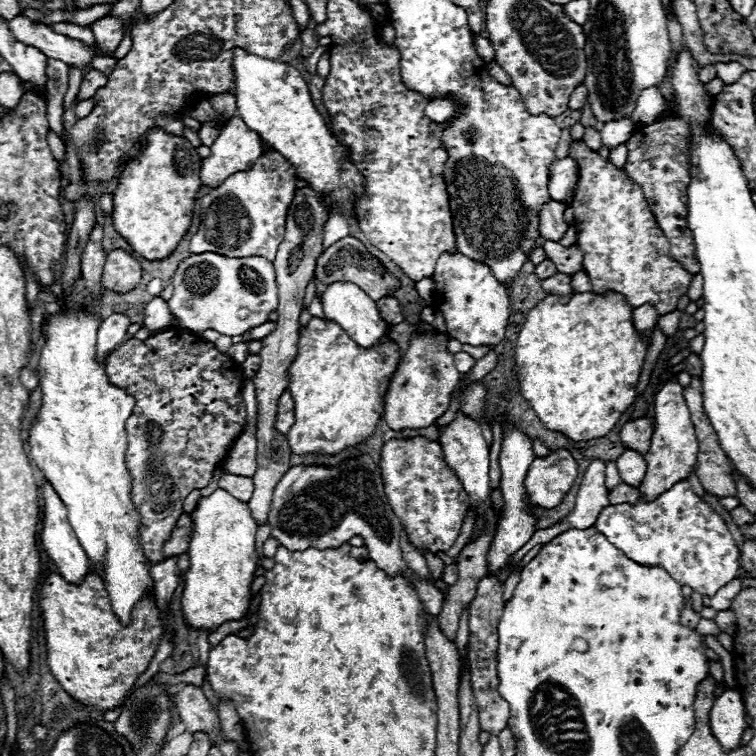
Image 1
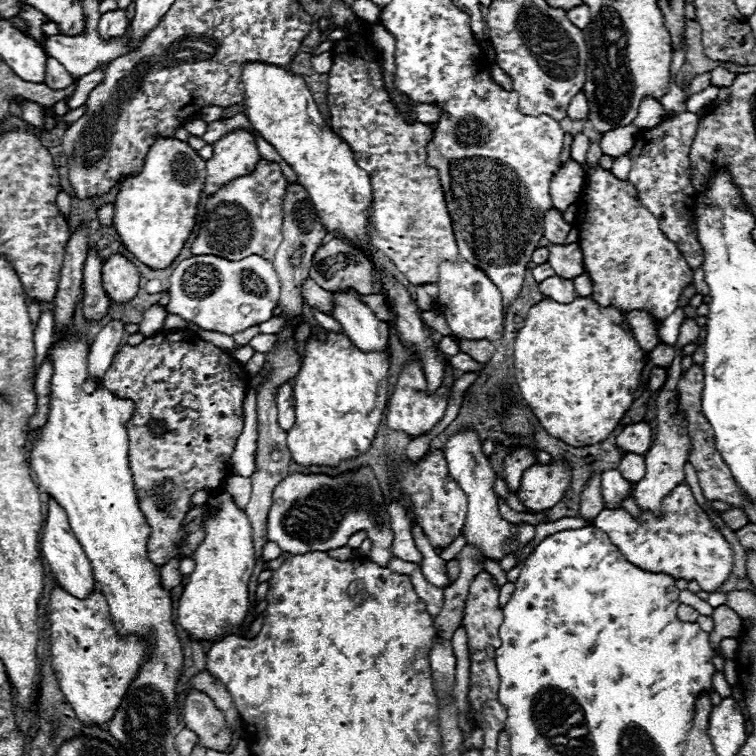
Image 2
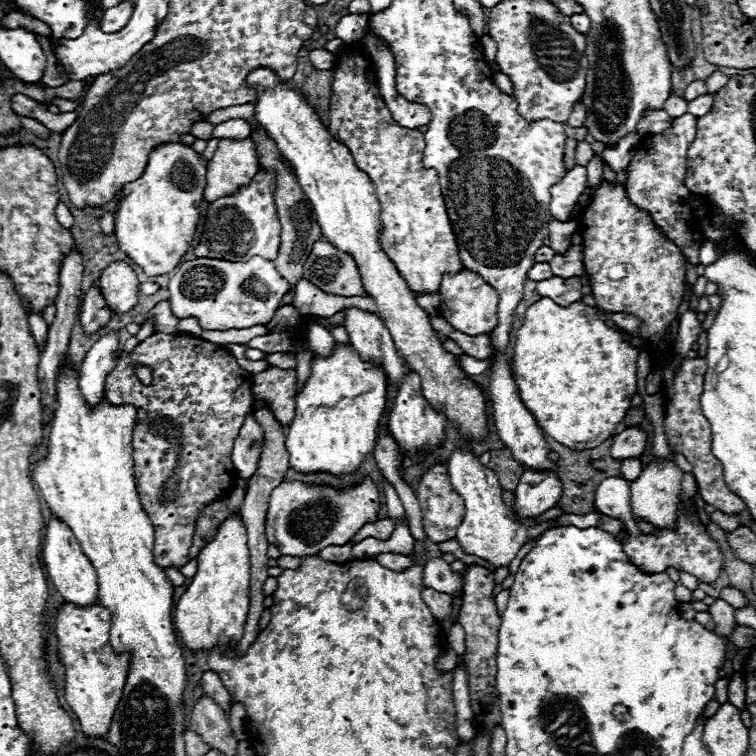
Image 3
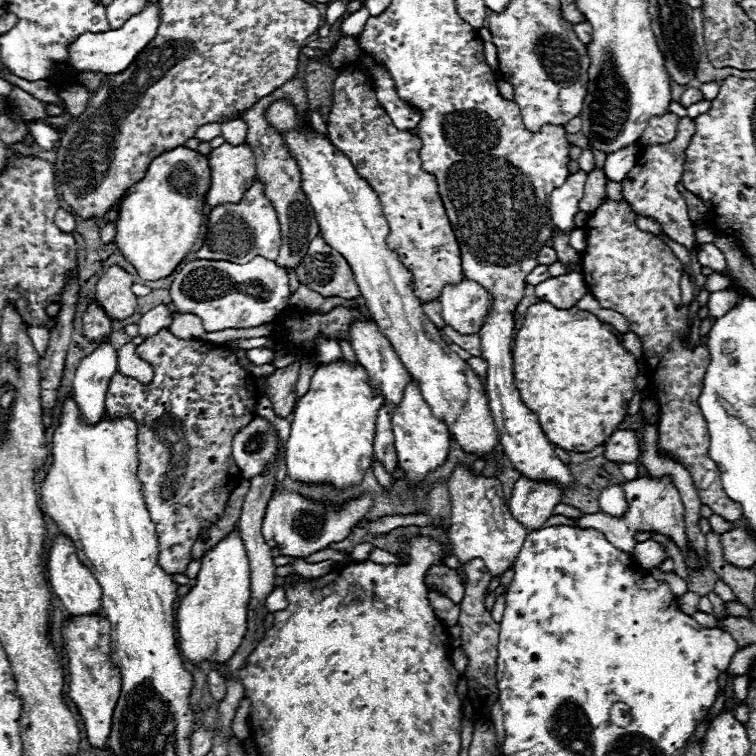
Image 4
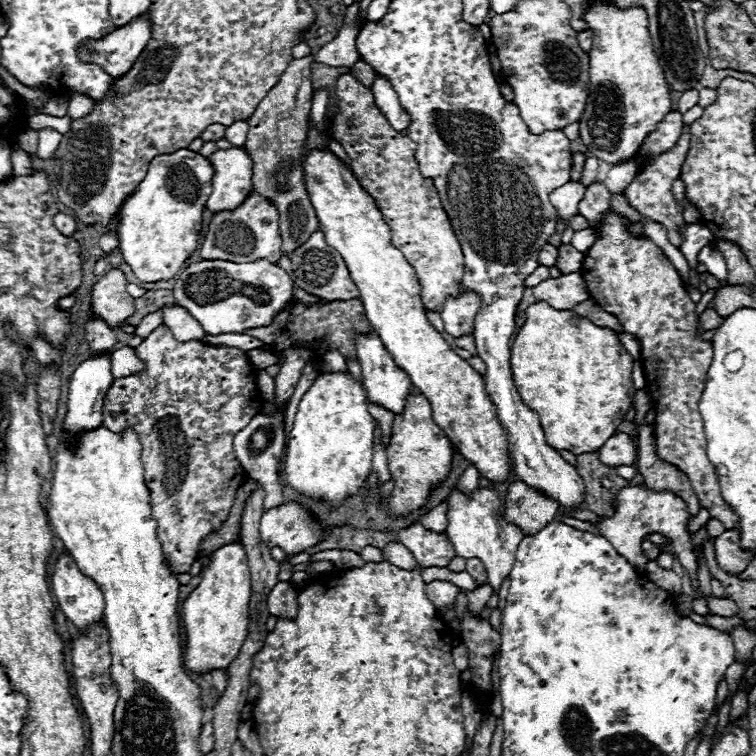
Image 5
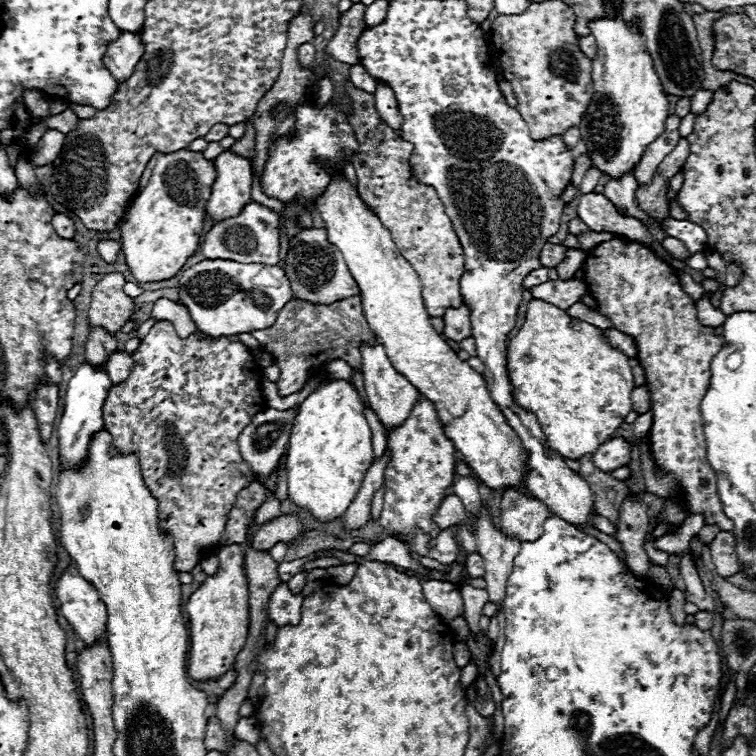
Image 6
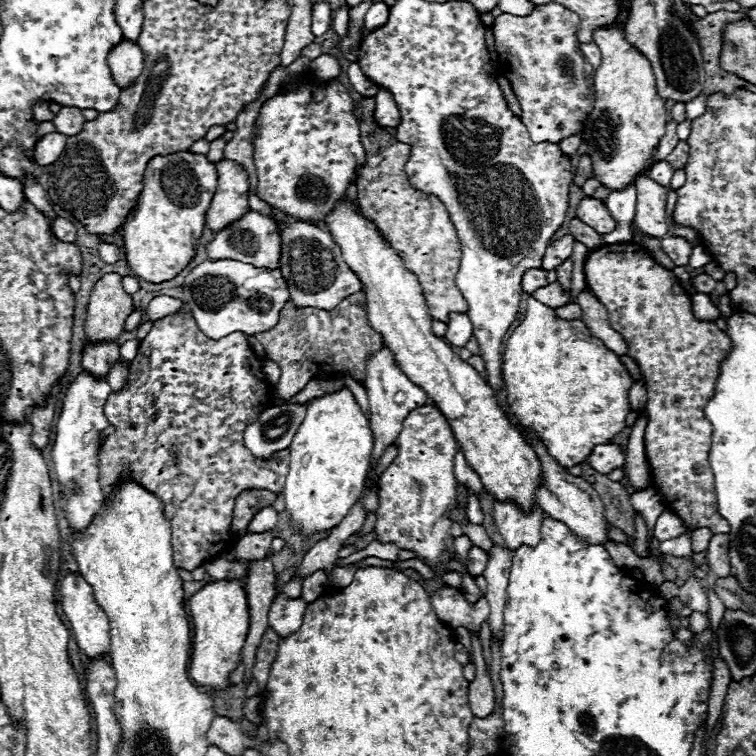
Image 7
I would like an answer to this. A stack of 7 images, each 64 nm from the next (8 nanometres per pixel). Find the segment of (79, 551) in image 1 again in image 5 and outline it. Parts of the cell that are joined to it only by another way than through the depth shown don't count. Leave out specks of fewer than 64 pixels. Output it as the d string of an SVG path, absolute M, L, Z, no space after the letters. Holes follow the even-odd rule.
M64 550L64 554L60 554L58 560L56 560L56 564L54 564L52 594L56 596L58 606L66 614L66 618L72 624L76 624L80 630L84 630L92 622L102 622L102 618L104 618L104 598L102 598L102 590L98 588L98 584L92 578L88 578L86 574L80 572L80 568L76 566L76 562L70 556L68 550Z

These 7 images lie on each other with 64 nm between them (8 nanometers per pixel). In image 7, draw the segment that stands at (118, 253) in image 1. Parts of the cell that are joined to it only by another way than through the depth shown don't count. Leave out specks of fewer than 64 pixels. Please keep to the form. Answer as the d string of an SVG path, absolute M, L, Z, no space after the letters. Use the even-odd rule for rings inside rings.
M112 272L102 276L90 296L86 310L86 336L90 342L116 340L126 318L132 314L132 296L122 288L122 276Z

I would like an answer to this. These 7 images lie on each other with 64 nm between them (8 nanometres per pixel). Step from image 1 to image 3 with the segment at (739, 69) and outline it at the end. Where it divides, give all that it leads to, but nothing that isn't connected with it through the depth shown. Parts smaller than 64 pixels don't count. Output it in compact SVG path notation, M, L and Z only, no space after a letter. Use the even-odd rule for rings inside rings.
M716 70L714 74L710 74L708 78L706 78L706 88L708 88L708 92L718 92L720 88L724 88L726 84L728 84L728 76L726 74L722 74L720 70Z

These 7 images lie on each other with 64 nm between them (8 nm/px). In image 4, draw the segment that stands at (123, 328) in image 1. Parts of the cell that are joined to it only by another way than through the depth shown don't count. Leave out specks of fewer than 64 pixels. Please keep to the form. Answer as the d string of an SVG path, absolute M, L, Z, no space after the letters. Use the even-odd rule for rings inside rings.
M112 342L98 344L76 368L72 394L86 422L98 422L104 414L108 382L118 366L118 350Z

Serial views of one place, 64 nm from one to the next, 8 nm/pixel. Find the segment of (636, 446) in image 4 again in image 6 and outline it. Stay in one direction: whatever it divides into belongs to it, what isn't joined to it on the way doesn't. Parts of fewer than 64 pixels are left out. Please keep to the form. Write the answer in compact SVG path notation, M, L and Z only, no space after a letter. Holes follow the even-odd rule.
M612 438L592 454L592 462L602 472L612 472L620 466L628 466L630 458L632 458L632 446L624 438Z

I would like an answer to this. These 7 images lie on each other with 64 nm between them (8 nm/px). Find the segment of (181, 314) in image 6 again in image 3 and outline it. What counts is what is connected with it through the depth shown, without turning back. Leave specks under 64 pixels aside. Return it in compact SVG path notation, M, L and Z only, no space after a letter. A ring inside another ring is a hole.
M182 318L180 320L180 324L178 324L178 332L182 334L194 334L194 336L200 336L200 332L202 332L202 328L200 328L200 324L198 324L198 320L196 318Z

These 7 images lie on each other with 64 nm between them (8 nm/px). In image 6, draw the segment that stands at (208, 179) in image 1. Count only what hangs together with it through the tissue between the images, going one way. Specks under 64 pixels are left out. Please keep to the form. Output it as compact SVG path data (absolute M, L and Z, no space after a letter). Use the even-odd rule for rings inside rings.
M224 150L212 162L216 168L216 180L212 184L206 212L212 220L226 220L228 216L236 216L236 212L250 202L252 168L248 158L230 150Z

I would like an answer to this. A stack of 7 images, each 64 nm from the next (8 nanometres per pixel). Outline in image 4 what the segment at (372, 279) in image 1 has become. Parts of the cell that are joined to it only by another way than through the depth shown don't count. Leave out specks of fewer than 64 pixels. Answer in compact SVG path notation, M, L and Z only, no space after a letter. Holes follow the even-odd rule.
M322 236L310 242L296 274L302 284L322 296L340 296L348 300L362 296L350 264L342 254L330 248Z

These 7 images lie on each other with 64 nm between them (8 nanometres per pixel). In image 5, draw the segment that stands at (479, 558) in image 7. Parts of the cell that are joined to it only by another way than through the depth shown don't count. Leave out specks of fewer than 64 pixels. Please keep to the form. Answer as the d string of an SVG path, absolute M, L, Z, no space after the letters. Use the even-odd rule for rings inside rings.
M470 558L470 560L466 560L466 572L476 580L478 586L484 586L484 584L488 582L486 568L484 568L484 564L482 564L478 558Z

